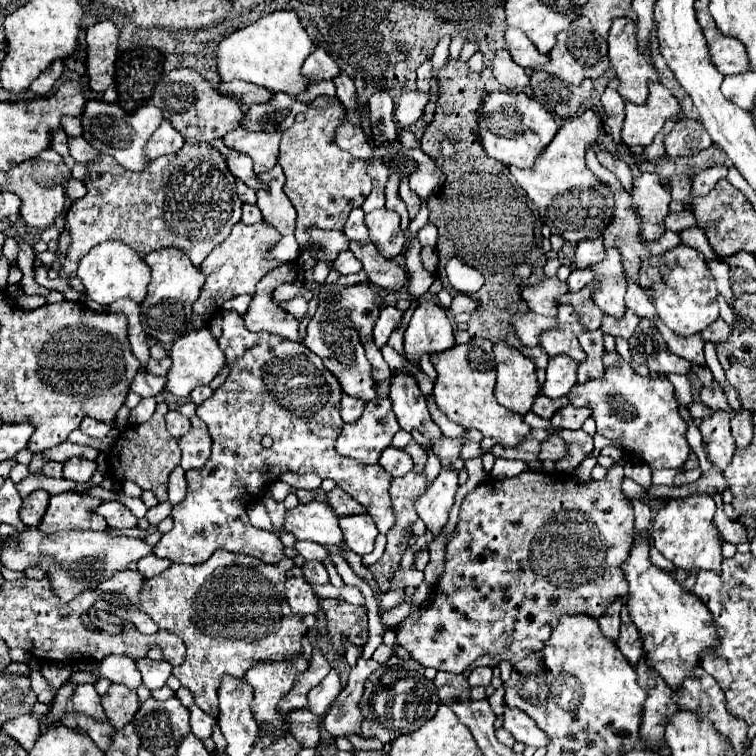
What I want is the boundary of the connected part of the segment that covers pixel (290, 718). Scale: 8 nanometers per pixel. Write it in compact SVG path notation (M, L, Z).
M302 708L302 710L294 710L290 714L286 714L286 722L290 722L290 734L302 744L302 746L310 746L316 748L320 744L320 718L316 714L312 714L310 710Z

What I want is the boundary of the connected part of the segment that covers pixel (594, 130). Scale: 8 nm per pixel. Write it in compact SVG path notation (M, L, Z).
M586 110L576 118L564 120L550 146L542 150L538 162L532 168L522 170L516 166L508 166L510 174L534 202L538 212L546 216L546 224L550 226L552 234L558 234L568 242L580 242L584 238L598 236L600 228L610 222L614 212L612 192L602 186L602 182L586 168L584 162L586 148L598 140L598 130L600 118L592 110Z

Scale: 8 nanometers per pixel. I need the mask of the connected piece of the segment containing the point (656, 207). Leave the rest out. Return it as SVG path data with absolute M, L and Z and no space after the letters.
M640 174L634 178L630 198L642 222L642 236L646 240L658 240L664 232L664 218L670 214L670 188L660 182L658 174Z

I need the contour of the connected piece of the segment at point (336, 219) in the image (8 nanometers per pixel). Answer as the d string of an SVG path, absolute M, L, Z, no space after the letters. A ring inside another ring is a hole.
M318 96L316 100L312 100L312 102L322 102L322 106L314 106L314 110L306 110L306 112L298 114L294 126L288 128L280 140L280 160L278 162L286 174L286 194L298 212L296 240L300 246L304 246L308 242L310 226L318 226L324 230L342 230L350 210L360 208L372 190L372 180L366 174L366 162L352 158L350 154L346 154L344 150L340 150L334 144L334 130L338 124L342 124L346 114L344 114L342 104L336 98L334 98L334 102L326 102L326 98L328 96Z

